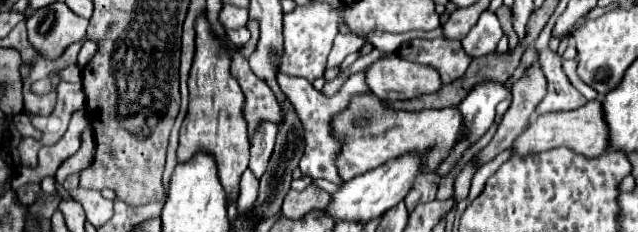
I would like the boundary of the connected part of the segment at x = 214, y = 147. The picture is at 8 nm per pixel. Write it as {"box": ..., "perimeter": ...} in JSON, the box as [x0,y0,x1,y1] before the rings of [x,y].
{"box":[176,17,250,203],"perimeter":[[[206,17],[196,21],[196,55],[188,79],[190,89],[190,107],[186,121],[180,129],[180,143],[176,151],[178,163],[190,161],[196,153],[208,153],[214,157],[218,167],[218,179],[226,191],[228,203],[238,201],[240,195],[240,177],[248,169],[250,141],[246,137],[246,121],[242,117],[244,95],[238,87],[238,81],[230,75],[230,55],[212,35]]]}

